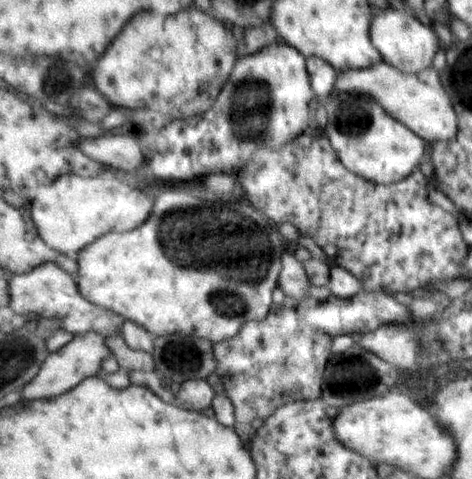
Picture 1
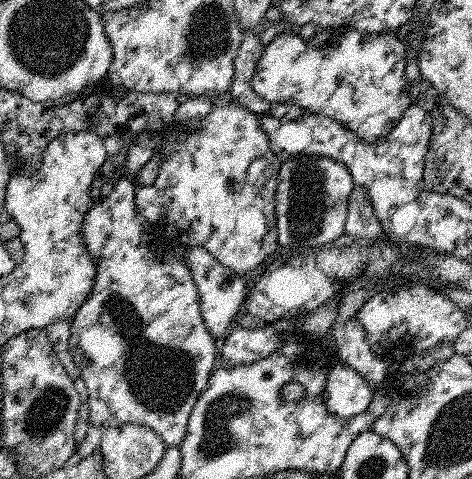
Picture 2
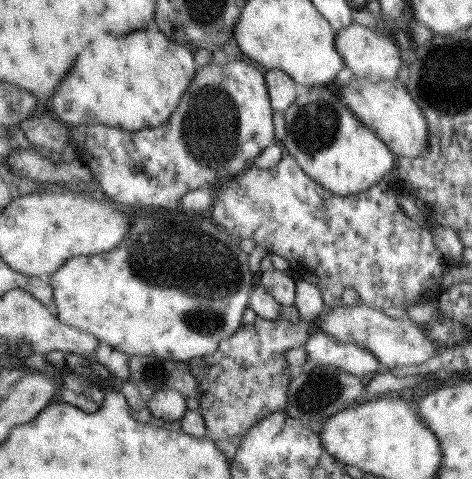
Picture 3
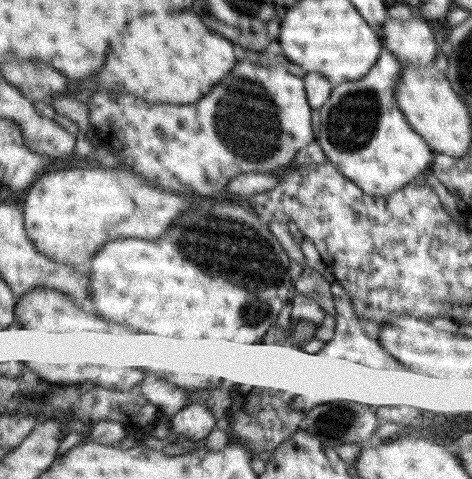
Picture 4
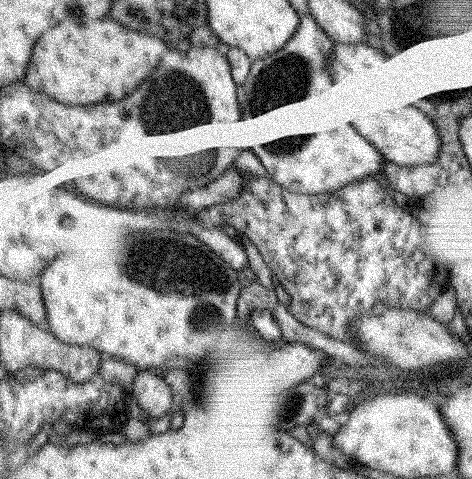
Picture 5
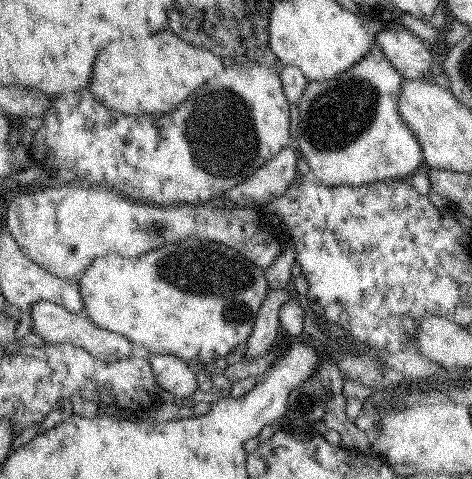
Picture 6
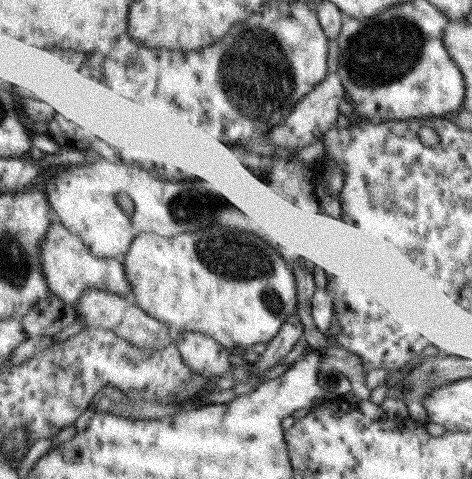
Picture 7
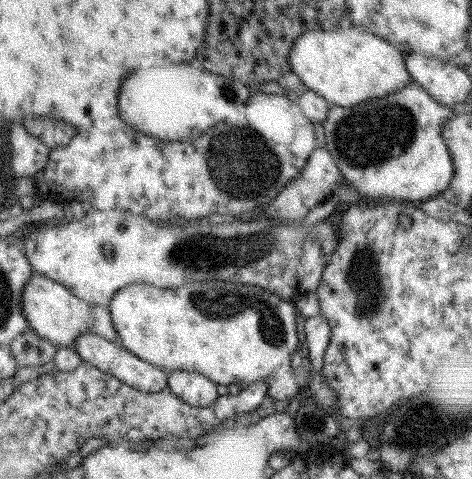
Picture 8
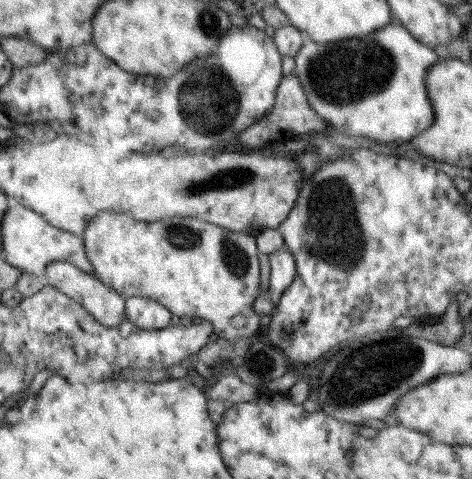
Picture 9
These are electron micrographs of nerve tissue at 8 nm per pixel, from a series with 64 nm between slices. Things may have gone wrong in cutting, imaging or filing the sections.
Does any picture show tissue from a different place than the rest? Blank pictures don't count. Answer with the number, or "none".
2

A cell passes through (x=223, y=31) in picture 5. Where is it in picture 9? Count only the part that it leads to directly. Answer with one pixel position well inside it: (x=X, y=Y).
(x=329, y=2)

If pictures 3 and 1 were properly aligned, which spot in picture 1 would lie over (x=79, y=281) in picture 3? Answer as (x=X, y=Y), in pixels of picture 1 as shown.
(x=116, y=259)

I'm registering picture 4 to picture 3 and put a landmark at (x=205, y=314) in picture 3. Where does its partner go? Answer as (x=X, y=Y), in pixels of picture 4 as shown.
(x=244, y=305)

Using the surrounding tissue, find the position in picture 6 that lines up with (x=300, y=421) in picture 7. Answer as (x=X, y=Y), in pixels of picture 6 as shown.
(x=263, y=445)

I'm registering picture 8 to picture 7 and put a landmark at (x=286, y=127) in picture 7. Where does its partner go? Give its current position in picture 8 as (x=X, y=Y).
(x=273, y=208)

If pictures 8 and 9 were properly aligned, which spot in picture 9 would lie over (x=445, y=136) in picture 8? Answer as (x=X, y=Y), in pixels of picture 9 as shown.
(x=413, y=78)

